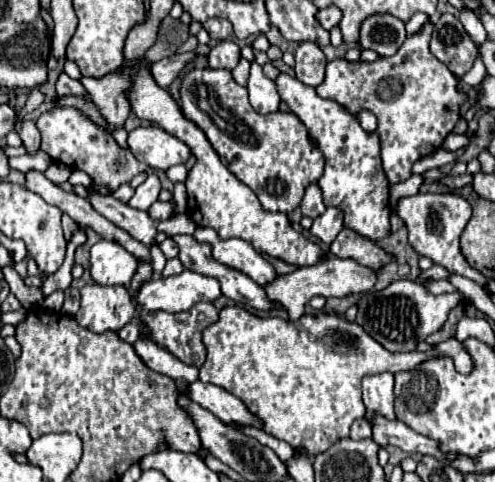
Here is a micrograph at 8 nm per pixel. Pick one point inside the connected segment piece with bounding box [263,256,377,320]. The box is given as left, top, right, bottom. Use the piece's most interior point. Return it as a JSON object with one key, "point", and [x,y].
{"point":[336,277]}

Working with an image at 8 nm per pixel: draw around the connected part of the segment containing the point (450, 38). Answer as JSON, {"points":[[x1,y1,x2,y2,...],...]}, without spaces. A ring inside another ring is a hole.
{"points":[[443,14,435,24,431,52,459,78,463,78,479,56,477,44,453,14]]}

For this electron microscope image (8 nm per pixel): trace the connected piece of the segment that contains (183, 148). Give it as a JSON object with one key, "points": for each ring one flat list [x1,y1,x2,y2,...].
{"points":[[155,124,137,126,135,130,131,130,127,144,139,162,155,170,167,170,173,164,183,164,191,154,185,142,167,134]]}

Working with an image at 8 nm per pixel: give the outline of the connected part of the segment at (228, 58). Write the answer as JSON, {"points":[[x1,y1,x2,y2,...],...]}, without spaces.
{"points":[[223,40,223,42,215,44,207,54,207,62,211,68,225,68,225,70,233,70,237,66,239,58,241,58,239,46,231,40]]}

